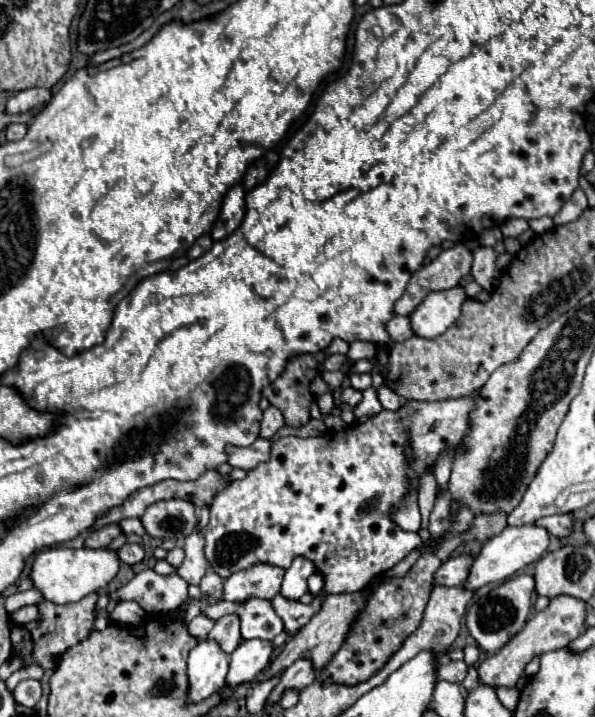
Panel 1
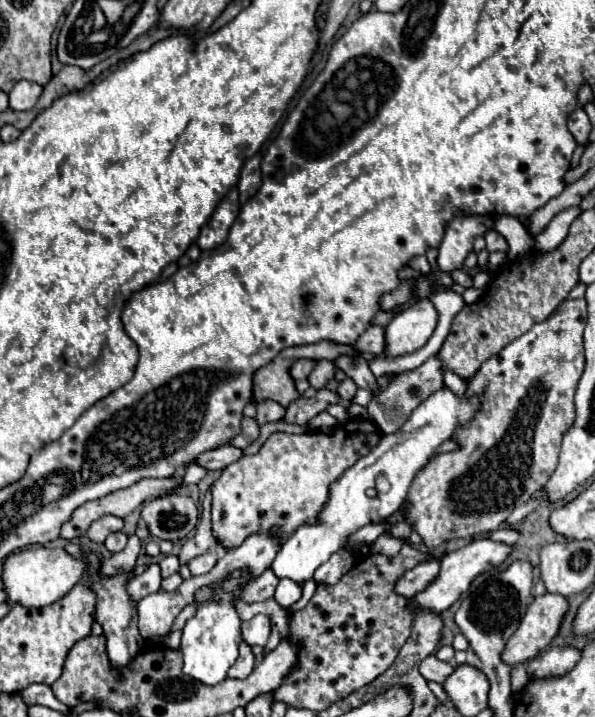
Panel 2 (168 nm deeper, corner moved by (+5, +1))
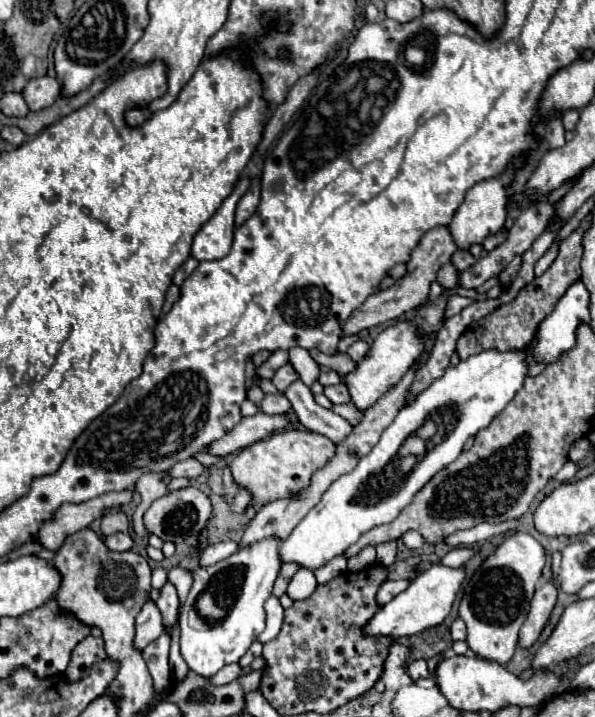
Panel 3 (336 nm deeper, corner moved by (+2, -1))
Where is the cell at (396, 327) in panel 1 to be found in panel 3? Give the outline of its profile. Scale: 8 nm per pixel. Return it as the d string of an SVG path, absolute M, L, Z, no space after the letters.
M356 341L356 343L350 345L348 355L350 355L354 361L362 361L362 359L368 355L368 351L370 351L370 345L368 345L366 341Z

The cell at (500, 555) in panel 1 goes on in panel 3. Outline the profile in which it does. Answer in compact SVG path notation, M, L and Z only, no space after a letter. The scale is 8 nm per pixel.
M440 563L432 565L428 571L420 573L404 593L396 595L390 603L386 603L370 619L370 623L366 625L366 631L370 635L392 635L394 639L402 639L402 637L420 633L428 627L440 625L448 617L452 603L460 593L464 577L466 577L464 567L446 567L446 565L440 565Z

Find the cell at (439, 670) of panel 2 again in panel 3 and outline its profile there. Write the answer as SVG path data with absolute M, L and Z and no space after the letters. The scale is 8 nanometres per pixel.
M424 659L412 661L412 663L408 665L408 673L410 673L410 677L412 677L414 681L420 679L420 677L430 677L430 671L428 671L428 665L426 665Z

